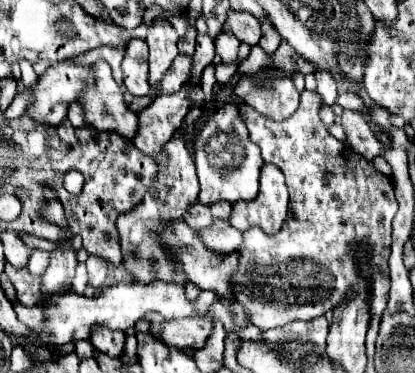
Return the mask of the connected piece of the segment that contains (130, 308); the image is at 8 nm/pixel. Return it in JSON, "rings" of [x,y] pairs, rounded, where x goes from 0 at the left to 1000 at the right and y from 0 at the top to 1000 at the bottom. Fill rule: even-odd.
{"rings":[[[371,753],[357,764],[289,759],[289,764],[251,769],[246,780],[236,780],[222,796],[188,791],[178,780],[164,791],[145,791],[145,802],[135,802],[135,823],[125,823],[125,834],[106,834],[111,861],[92,882],[92,920],[159,925],[164,914],[178,914],[178,909],[183,914],[212,909],[222,866],[251,866],[265,882],[304,887],[333,855],[342,855],[347,839],[357,839],[357,834],[376,834],[376,839],[395,845],[400,855],[410,855],[410,850],[477,850],[472,812],[453,807],[439,764],[410,764],[410,759],[390,759],[390,753]]]}

